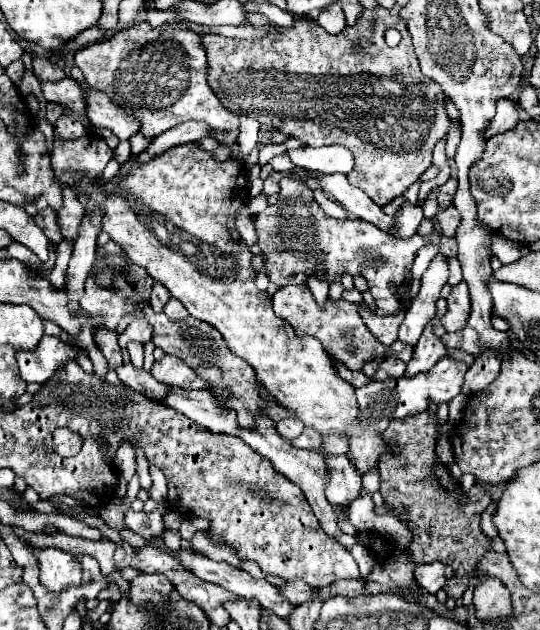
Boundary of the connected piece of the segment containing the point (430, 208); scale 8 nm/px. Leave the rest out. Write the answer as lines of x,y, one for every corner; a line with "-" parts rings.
435,186
433,190
431,190
431,194
429,194
429,198
425,200
425,204
423,204
423,214
427,216
427,218
431,218
431,216
435,216
437,214
437,196
439,196
439,186

